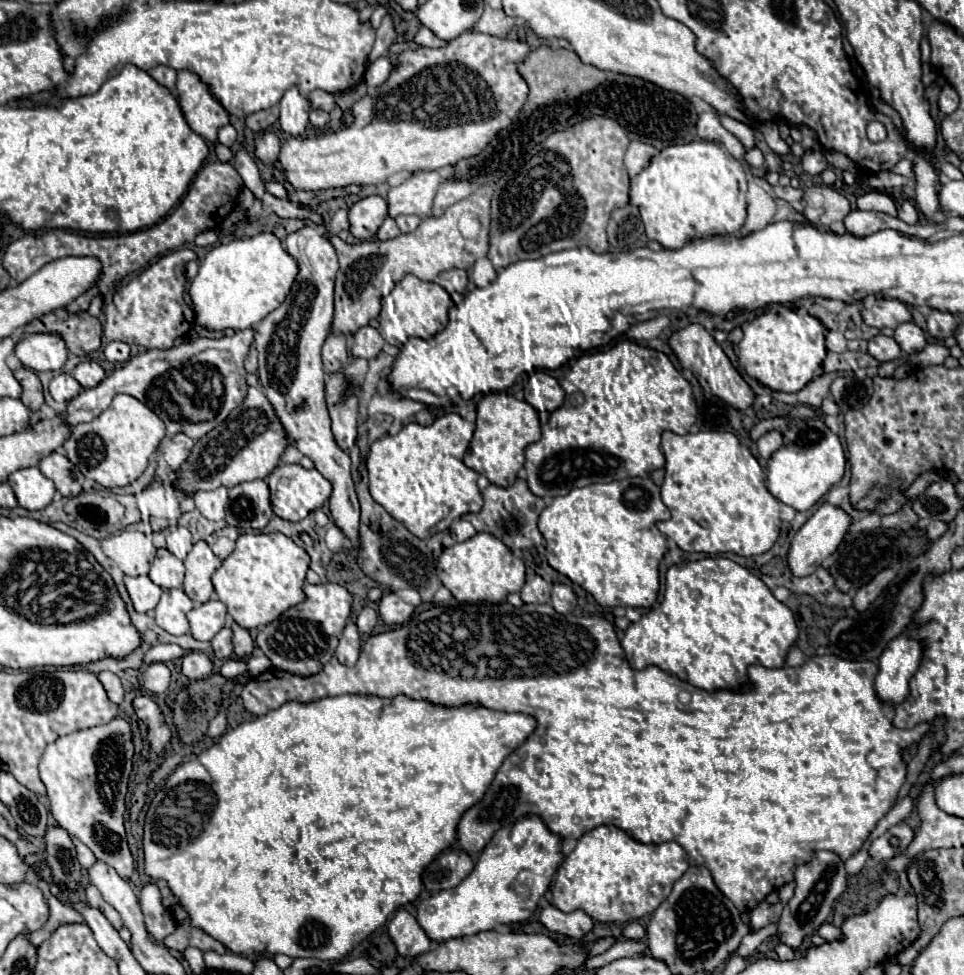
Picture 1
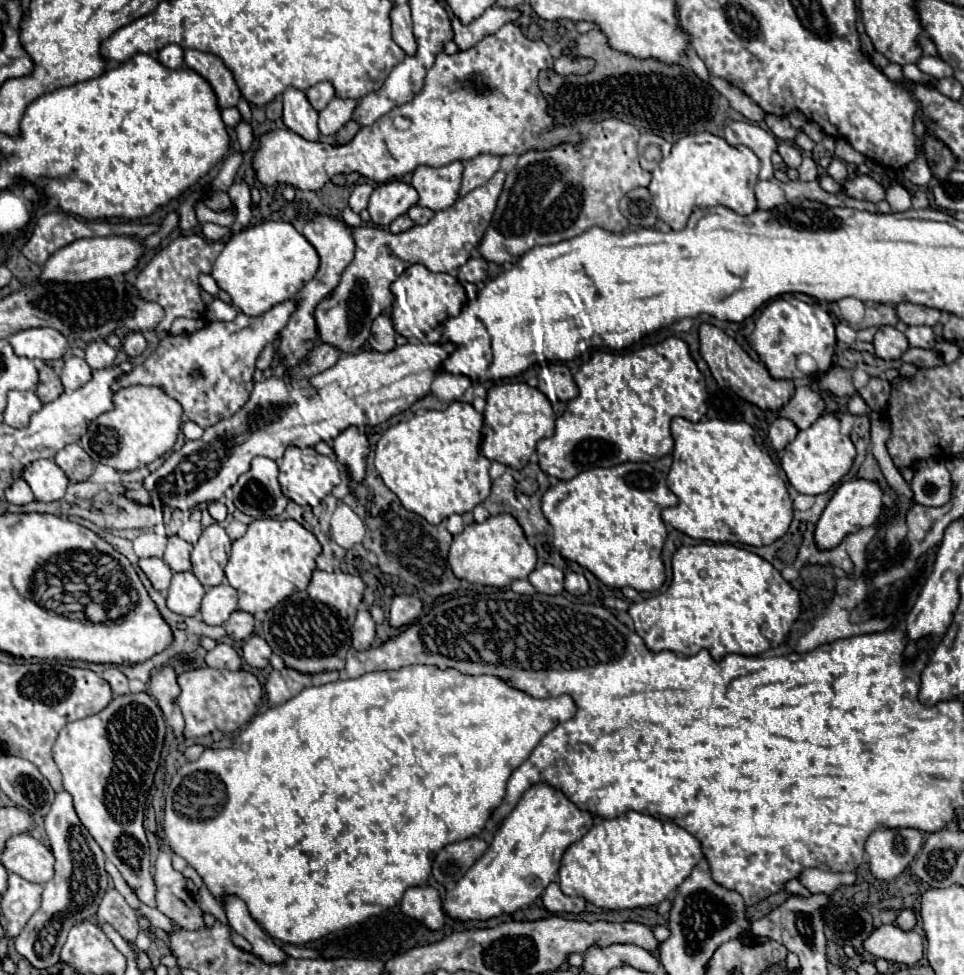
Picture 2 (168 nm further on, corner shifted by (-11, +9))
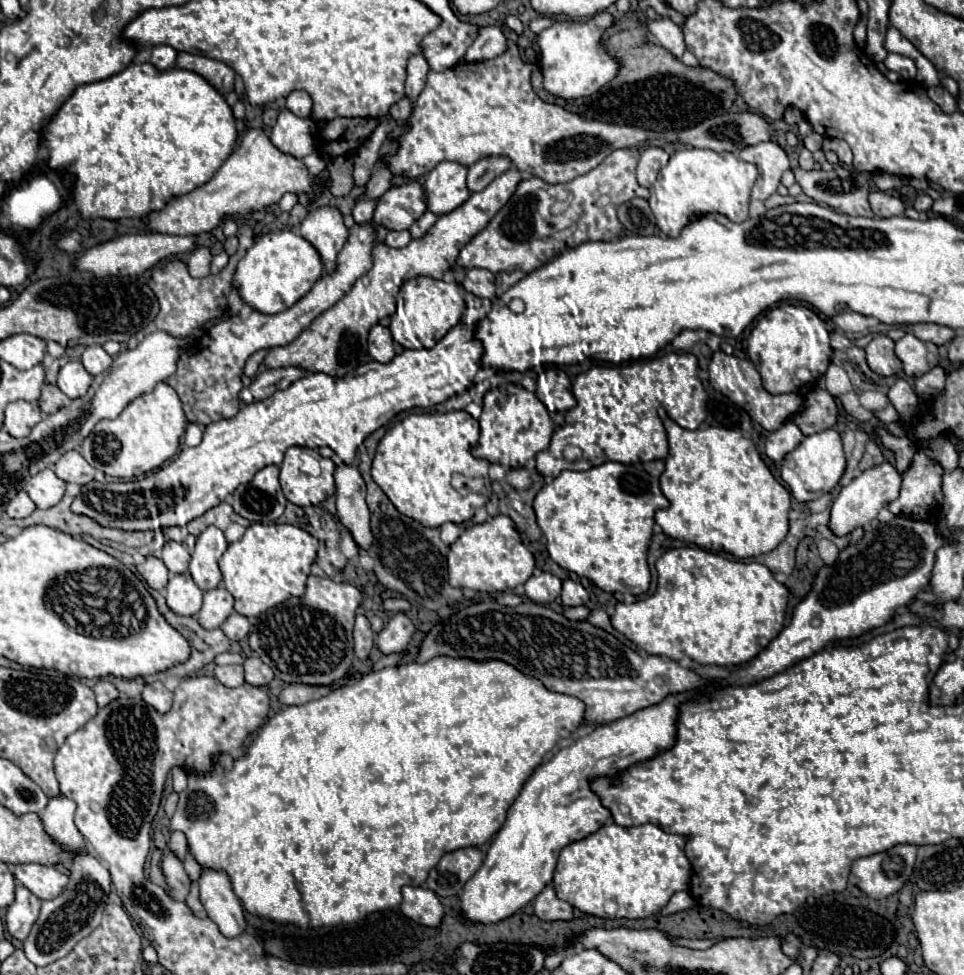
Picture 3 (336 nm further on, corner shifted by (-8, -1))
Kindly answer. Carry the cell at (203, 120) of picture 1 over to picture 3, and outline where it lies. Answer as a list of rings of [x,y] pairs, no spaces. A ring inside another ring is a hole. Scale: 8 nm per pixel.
[[[181,51],[177,55],[177,67],[199,73],[201,77],[205,77],[223,95],[233,91],[235,71],[229,65],[225,65],[223,61],[209,59],[205,55],[193,55],[193,53],[183,53]]]

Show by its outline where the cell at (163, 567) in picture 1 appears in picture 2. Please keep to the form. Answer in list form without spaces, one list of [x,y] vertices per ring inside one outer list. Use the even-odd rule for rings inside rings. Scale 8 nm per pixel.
[[[176,535],[168,537],[168,545],[166,545],[166,551],[164,551],[164,561],[166,561],[166,565],[172,571],[176,571],[176,573],[190,571],[192,569],[190,553],[192,553],[192,545],[190,543],[182,541]]]

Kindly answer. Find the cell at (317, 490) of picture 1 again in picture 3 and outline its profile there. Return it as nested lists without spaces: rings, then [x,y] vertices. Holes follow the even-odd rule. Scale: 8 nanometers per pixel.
[[[289,447],[285,451],[285,459],[281,463],[281,473],[279,473],[279,483],[283,489],[283,495],[300,507],[317,505],[331,497],[335,493],[335,463],[331,459],[321,457],[315,449],[307,447]],[[301,453],[313,455],[321,463],[321,475],[319,477],[309,477],[307,473],[301,471]]]

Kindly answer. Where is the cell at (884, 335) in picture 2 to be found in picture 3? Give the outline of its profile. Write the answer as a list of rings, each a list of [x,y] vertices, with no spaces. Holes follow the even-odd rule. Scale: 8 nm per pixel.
[[[875,335],[871,343],[865,347],[867,363],[877,375],[889,377],[901,373],[901,361],[897,359],[893,347],[895,343],[887,335]]]

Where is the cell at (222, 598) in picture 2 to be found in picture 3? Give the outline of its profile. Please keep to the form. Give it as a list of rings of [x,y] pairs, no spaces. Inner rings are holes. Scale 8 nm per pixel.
[[[215,587],[203,593],[203,607],[197,621],[205,629],[217,629],[233,613],[233,595],[225,587]]]

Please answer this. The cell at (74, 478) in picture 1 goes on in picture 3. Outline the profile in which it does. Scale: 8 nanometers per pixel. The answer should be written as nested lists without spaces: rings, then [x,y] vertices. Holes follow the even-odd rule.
[[[67,451],[65,455],[61,455],[61,459],[55,463],[55,473],[59,479],[77,485],[85,485],[95,477],[95,469],[79,451]]]

